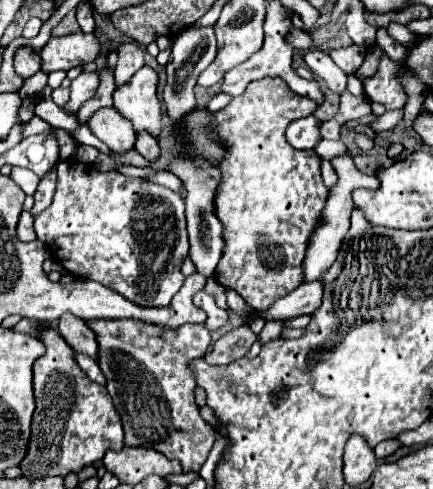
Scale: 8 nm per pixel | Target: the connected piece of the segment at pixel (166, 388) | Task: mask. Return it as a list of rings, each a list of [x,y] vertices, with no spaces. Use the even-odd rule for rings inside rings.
[[[135,318],[127,320],[91,320],[89,328],[97,336],[99,358],[97,364],[107,378],[107,392],[117,406],[117,412],[123,420],[125,430],[125,446],[137,444],[153,444],[153,450],[159,450],[167,458],[177,458],[183,466],[183,472],[199,472],[205,464],[211,446],[215,442],[213,428],[201,418],[199,406],[195,404],[195,376],[189,370],[189,362],[195,358],[203,358],[211,344],[209,330],[203,324],[183,324],[175,330],[155,326],[151,322],[139,322]]]

